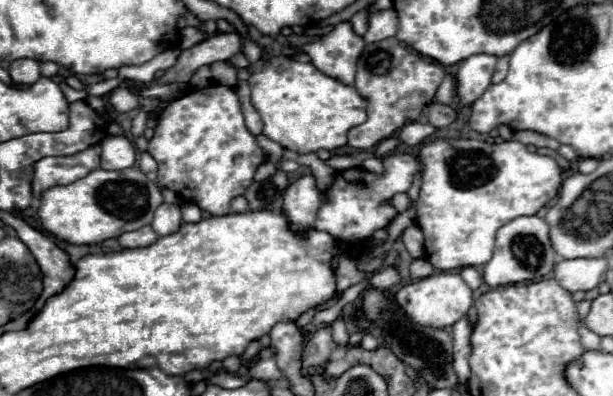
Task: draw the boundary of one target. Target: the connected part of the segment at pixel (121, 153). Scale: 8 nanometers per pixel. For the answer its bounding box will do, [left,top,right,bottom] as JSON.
[101,135,135,171]

